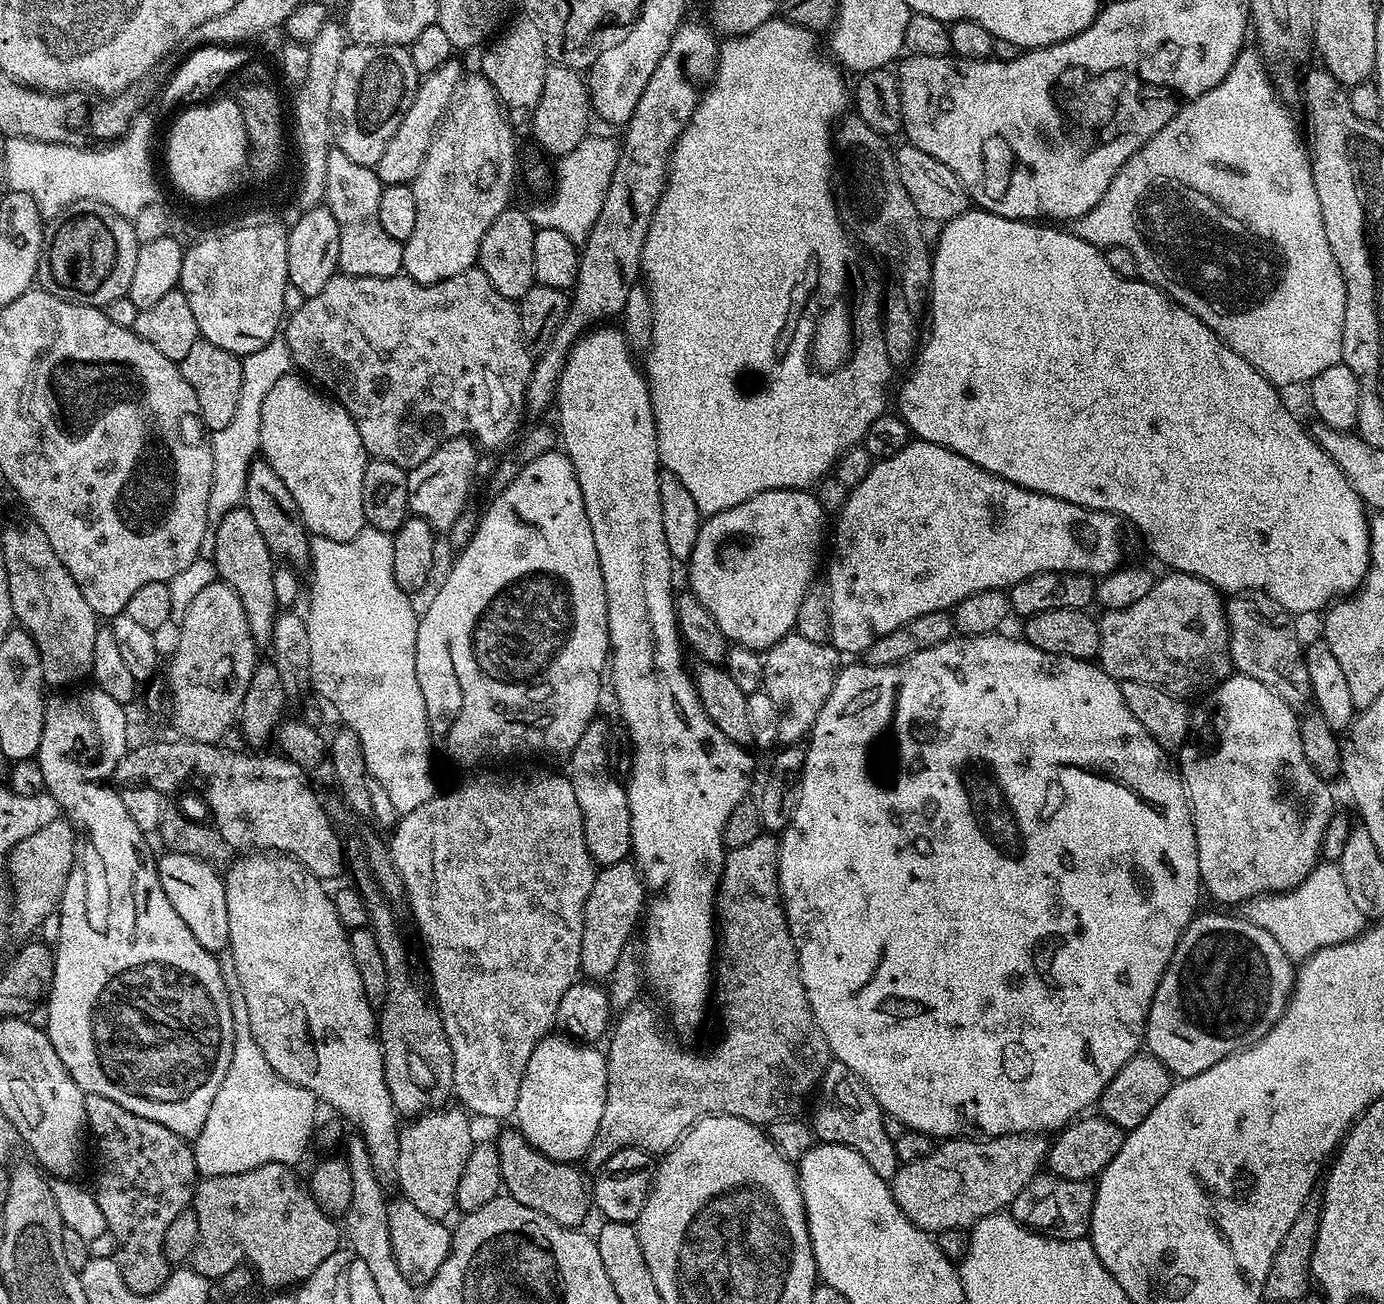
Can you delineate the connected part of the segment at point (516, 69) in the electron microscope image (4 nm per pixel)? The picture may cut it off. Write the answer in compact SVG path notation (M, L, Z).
M519 14L501 31L502 36L483 54L481 75L495 86L496 96L507 109L531 112L541 97L545 82L548 59L541 28L535 19L527 14Z

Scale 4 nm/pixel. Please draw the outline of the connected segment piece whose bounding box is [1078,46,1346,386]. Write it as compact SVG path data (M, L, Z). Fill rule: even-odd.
M1245 46L1238 54L1238 58L1234 62L1234 66L1230 66L1230 74L1226 74L1226 78L1222 82L1218 82L1218 86L1214 86L1208 92L1202 93L1196 100L1190 100L1183 108L1177 112L1176 117L1166 126L1162 126L1162 130L1158 130L1158 134L1154 134L1154 138L1150 138L1150 142L1146 142L1133 156L1120 167L1119 174L1112 179L1112 184L1106 190L1106 194L1100 201L1092 207L1085 216L1081 216L1078 221L1078 234L1086 242L1097 246L1126 246L1126 250L1130 250L1130 254L1134 254L1134 262L1138 262L1139 279L1146 280L1154 287L1165 292L1172 297L1177 304L1183 306L1188 312L1193 312L1200 321L1207 326L1218 339L1230 346L1230 350L1234 350L1234 354L1238 354L1242 358L1246 358L1246 362L1250 362L1258 369L1266 379L1275 382L1277 385L1283 386L1291 380L1304 380L1310 382L1320 372L1320 359L1326 357L1331 364L1339 364L1342 360L1342 330L1344 329L1344 307L1346 306L1346 294L1344 293L1344 279L1340 273L1340 269L1336 267L1336 259L1332 257L1332 247L1326 238L1326 230L1324 229L1324 215L1320 209L1320 195L1316 192L1314 186L1314 178L1312 177L1312 162L1306 151L1305 141L1296 133L1296 124L1292 121L1292 116L1288 113L1288 108L1282 101L1276 97L1276 88L1272 85L1272 80L1268 77L1269 65L1266 63L1263 55L1255 47ZM1136 216L1144 216L1144 224L1136 224ZM1152 216L1160 216L1160 224L1152 224Z

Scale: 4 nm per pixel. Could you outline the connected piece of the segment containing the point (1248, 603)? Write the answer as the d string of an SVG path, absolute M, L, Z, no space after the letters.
M1236 594L1229 600L1232 601L1227 601L1224 618L1228 624L1228 649L1233 669L1239 675L1249 676L1262 682L1270 691L1278 694L1278 698L1282 698L1282 702L1289 704L1292 709L1307 709L1312 700L1312 687L1310 686L1310 674L1306 674L1300 636L1296 633L1295 626L1292 625L1293 617L1285 608L1278 606L1263 594Z

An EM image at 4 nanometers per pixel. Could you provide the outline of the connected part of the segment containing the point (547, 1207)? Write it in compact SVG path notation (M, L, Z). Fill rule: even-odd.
M519 1131L504 1132L500 1140L495 1141L498 1158L501 1162L501 1178L508 1182L515 1174L516 1168L524 1168L524 1177L521 1178L518 1199L527 1207L534 1209L538 1214L544 1214L564 1228L583 1229L584 1219L590 1212L590 1192L584 1189L584 1180L580 1177L579 1167L568 1162L551 1160L534 1150Z

